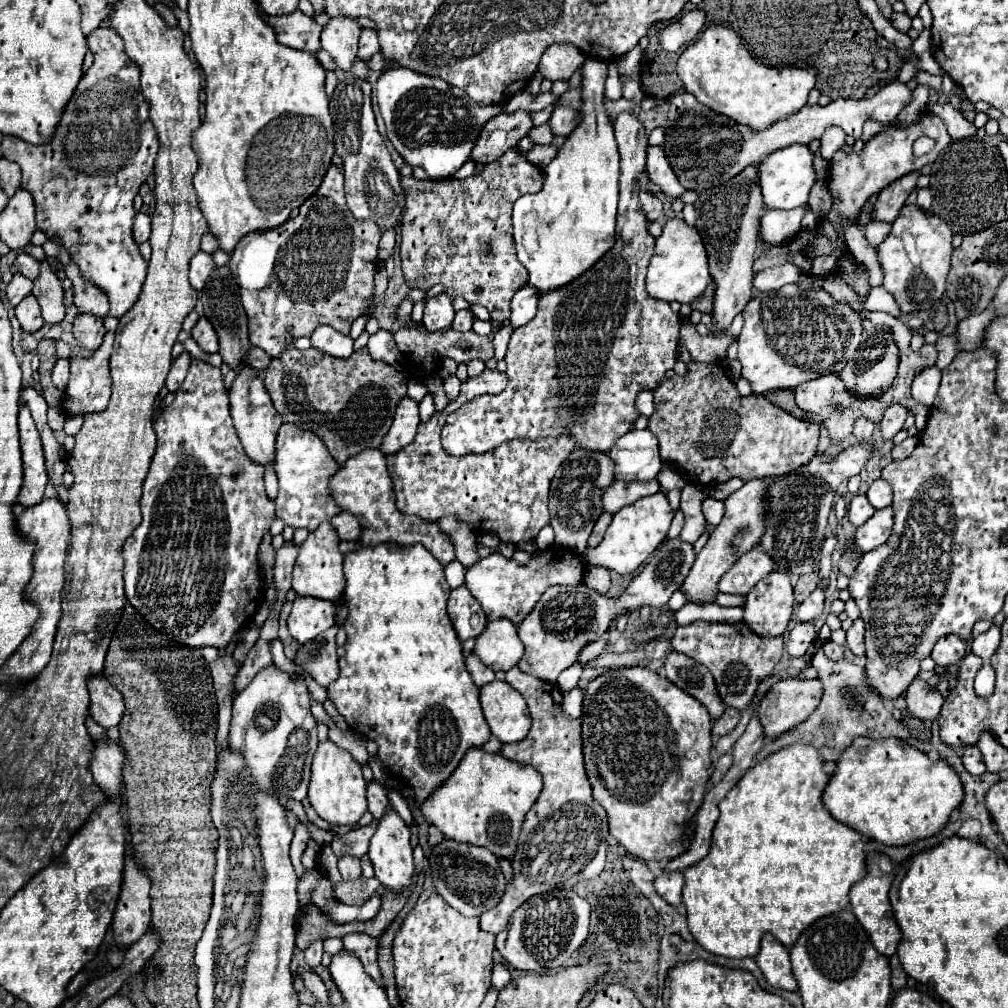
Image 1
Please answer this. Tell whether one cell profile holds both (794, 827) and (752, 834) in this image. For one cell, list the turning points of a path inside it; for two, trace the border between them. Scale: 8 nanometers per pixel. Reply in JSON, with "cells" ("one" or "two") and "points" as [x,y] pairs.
{"cells":"one","points":[[792,829],[756,818]]}

